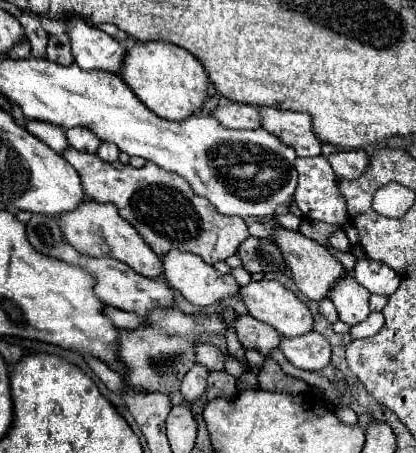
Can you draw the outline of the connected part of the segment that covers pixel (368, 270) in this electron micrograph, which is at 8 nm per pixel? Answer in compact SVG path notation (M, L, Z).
M360 258L356 262L354 278L372 294L386 294L386 296L394 294L400 284L400 276L392 268L388 268L386 264L378 264L376 260L370 258Z

